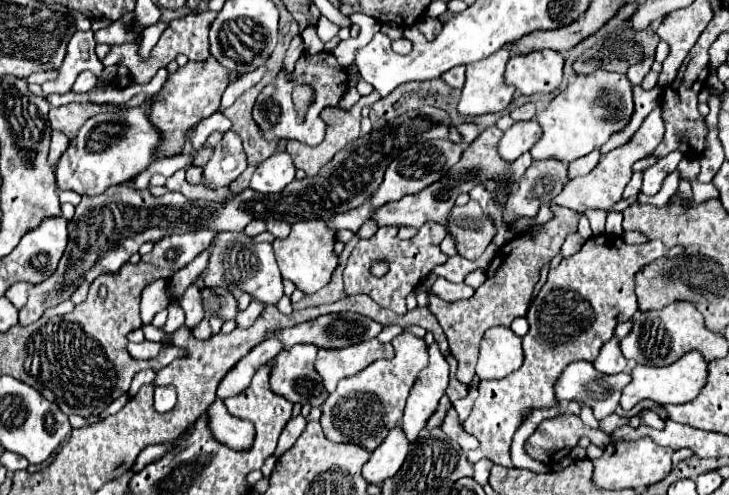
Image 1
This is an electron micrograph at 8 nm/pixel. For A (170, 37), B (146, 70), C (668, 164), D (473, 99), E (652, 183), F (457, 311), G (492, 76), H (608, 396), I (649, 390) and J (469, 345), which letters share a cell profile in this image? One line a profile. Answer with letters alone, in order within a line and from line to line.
A B
C E
D G
F J
H
I

